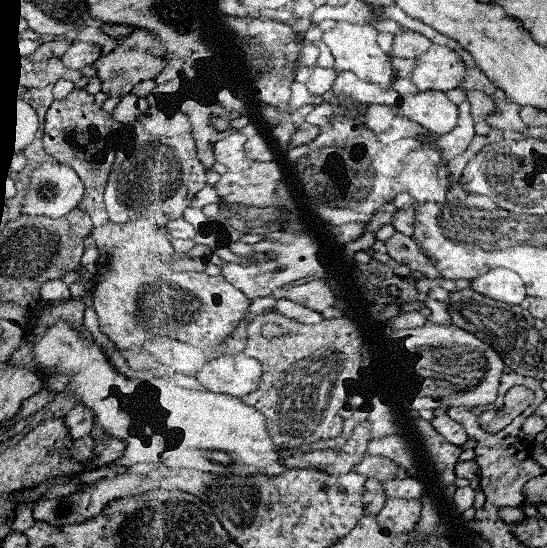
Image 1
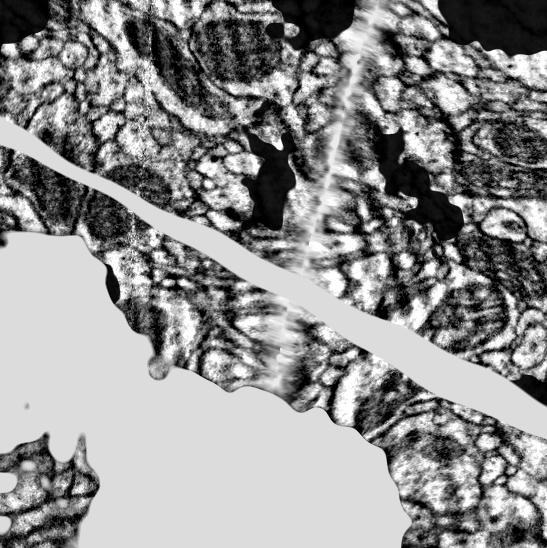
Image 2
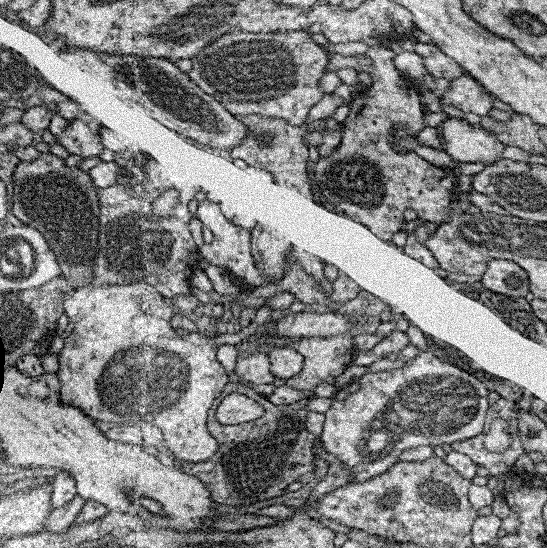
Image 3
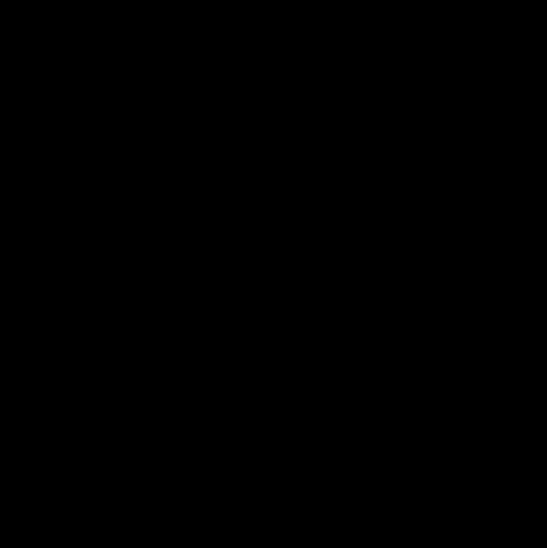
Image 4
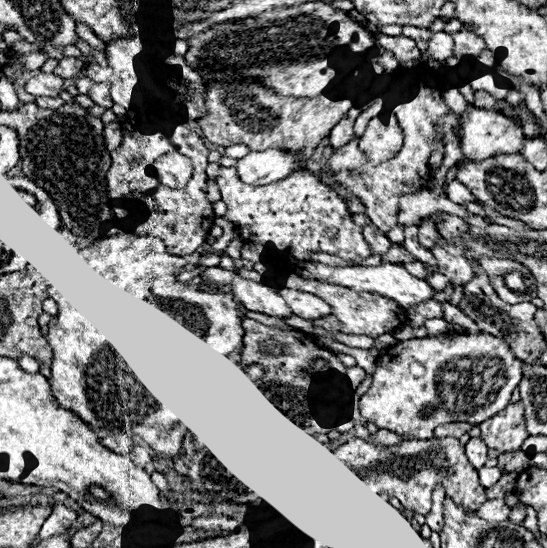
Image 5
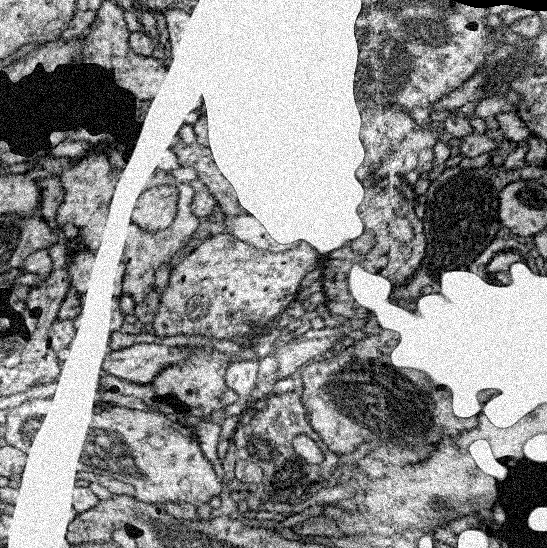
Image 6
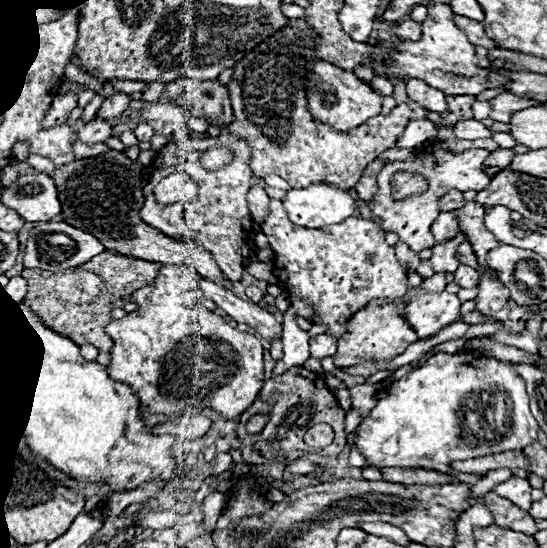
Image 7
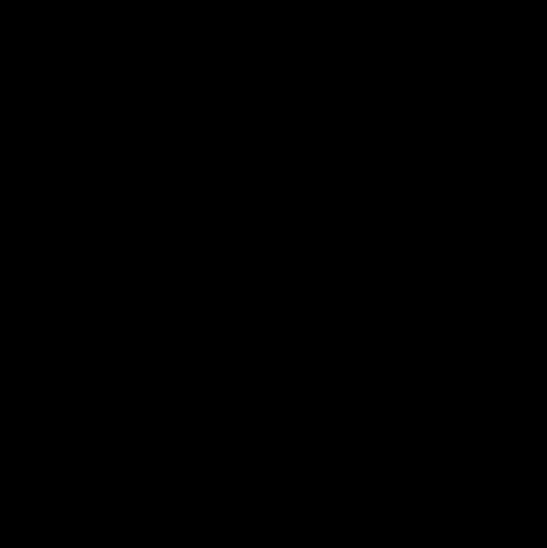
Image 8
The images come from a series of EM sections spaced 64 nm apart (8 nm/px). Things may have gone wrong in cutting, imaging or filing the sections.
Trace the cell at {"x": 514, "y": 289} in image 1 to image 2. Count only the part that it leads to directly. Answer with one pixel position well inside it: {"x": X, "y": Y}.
{"x": 505, "y": 224}

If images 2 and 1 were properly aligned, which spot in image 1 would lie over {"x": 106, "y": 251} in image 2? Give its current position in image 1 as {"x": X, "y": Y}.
{"x": 134, "y": 219}

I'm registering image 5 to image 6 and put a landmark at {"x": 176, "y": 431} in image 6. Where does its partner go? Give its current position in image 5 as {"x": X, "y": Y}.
{"x": 396, "y": 357}

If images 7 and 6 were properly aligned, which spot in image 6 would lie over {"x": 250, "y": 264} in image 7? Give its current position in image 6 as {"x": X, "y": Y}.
{"x": 321, "y": 296}

